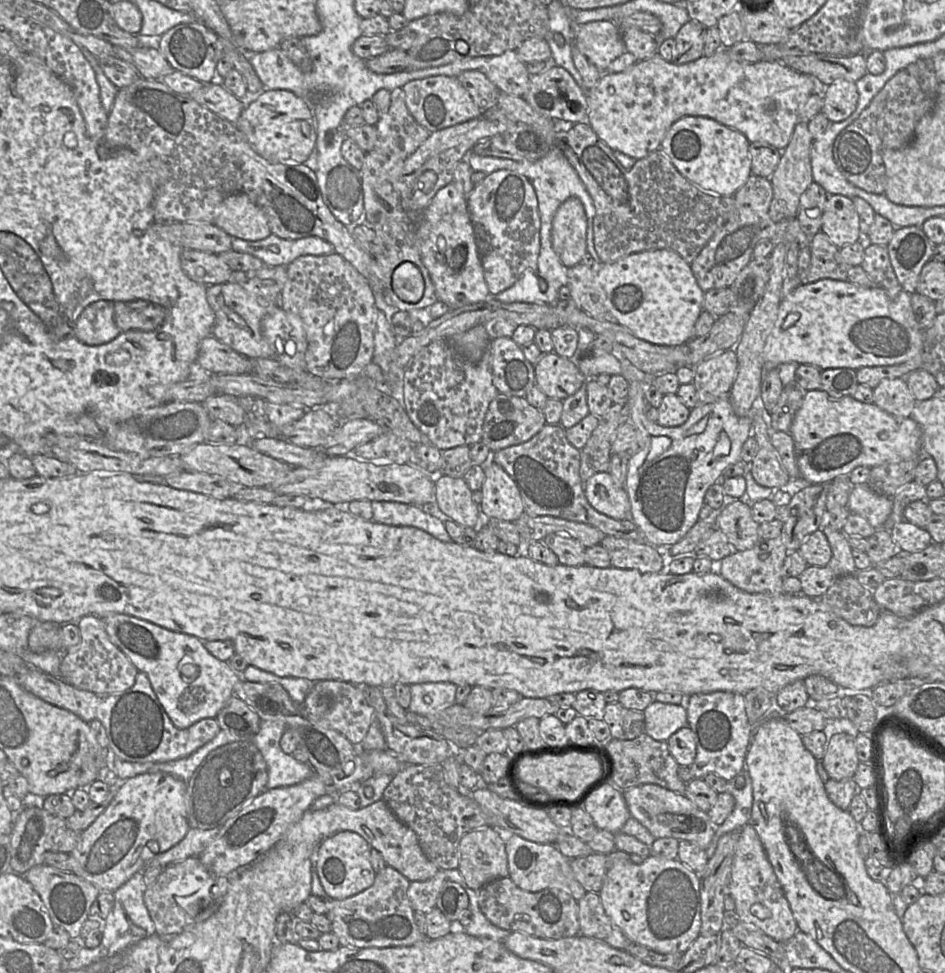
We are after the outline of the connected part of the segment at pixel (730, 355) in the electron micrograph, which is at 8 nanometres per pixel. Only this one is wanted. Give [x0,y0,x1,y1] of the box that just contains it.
[694,349,738,403]

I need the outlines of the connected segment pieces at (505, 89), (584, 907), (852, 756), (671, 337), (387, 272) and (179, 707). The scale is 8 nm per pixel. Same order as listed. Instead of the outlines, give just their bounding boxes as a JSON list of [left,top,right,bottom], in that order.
[[481,51,530,97],[578,892,632,950],[820,732,860,779],[597,249,704,346],[360,88,438,311],[103,614,242,728]]

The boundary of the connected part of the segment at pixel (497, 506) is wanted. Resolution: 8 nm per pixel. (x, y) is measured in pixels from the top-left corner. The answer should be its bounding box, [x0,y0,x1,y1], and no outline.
[480,459,523,522]

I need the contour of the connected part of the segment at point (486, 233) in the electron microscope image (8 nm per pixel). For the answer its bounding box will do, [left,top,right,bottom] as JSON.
[467,170,541,295]

